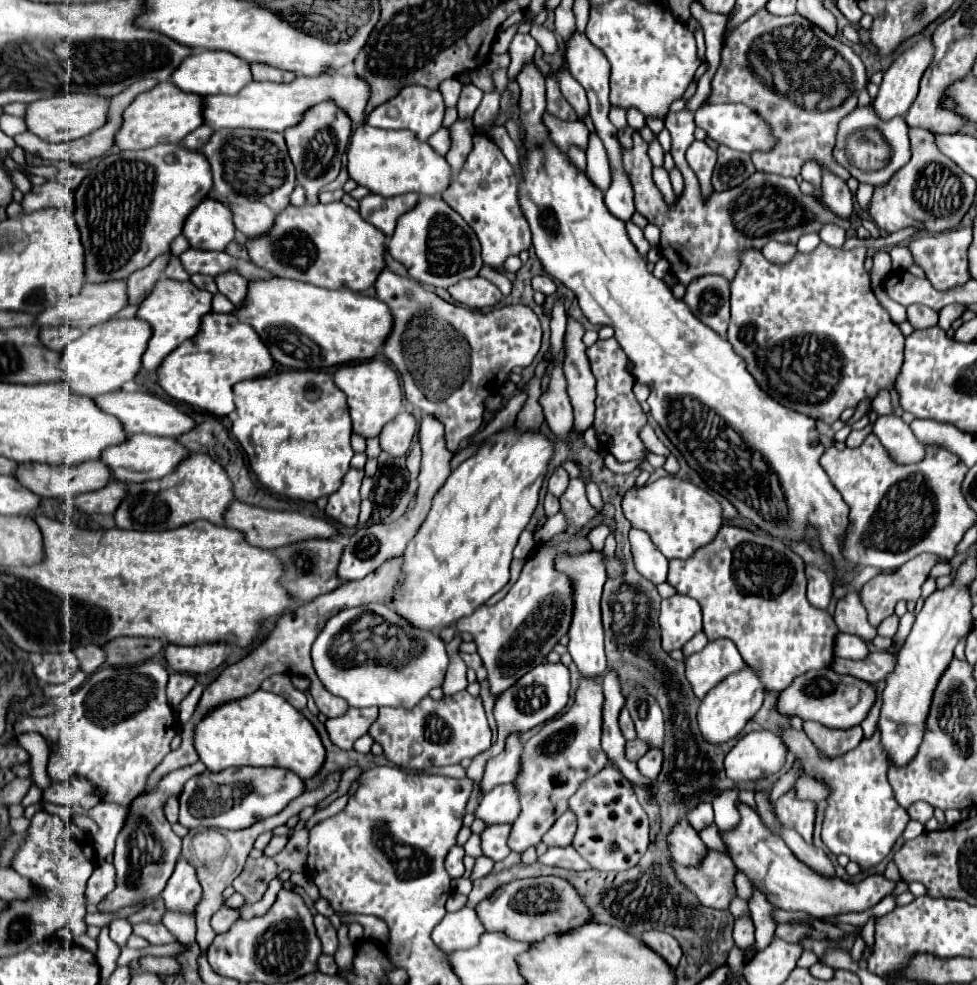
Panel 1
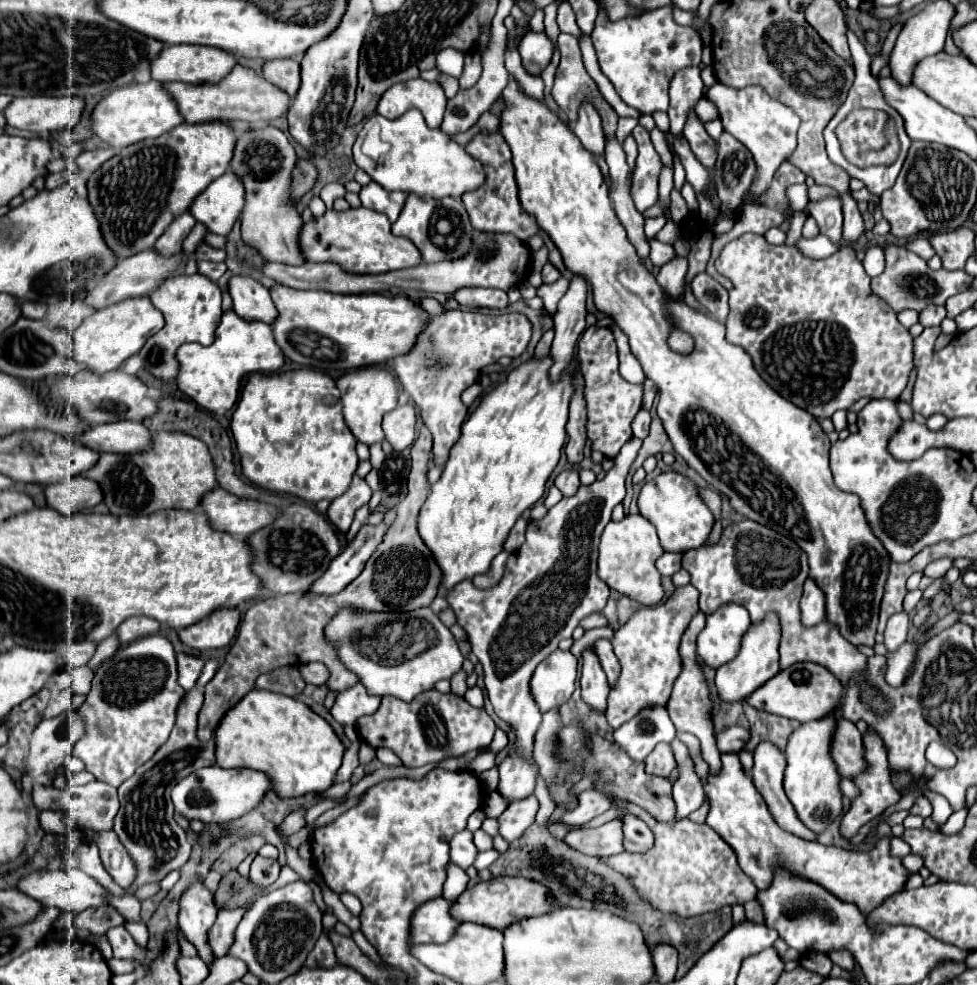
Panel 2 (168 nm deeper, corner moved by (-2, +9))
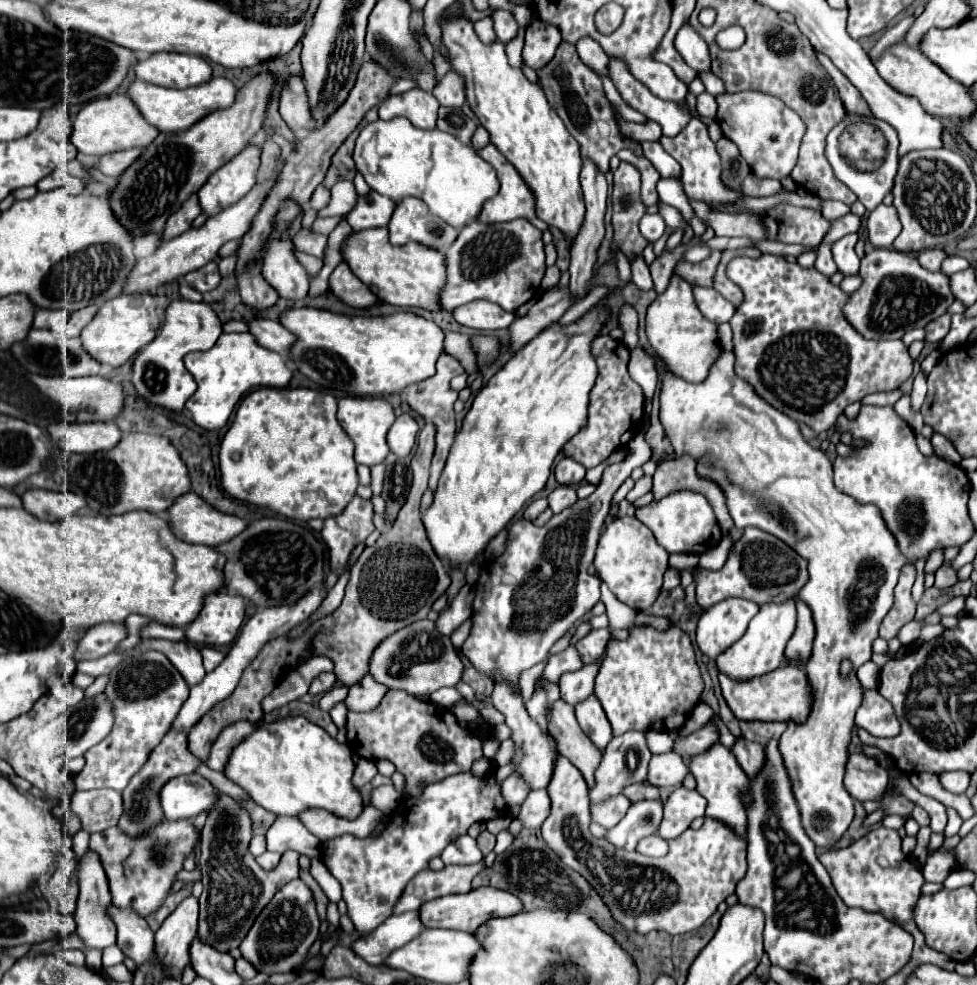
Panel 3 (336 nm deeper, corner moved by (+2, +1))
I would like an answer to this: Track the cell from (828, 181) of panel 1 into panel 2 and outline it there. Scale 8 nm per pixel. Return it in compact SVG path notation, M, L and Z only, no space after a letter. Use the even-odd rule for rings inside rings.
M842 193L842 207L844 207L844 227L842 227L842 241L856 243L858 237L864 233L864 221L858 211L856 201L850 197L850 193Z

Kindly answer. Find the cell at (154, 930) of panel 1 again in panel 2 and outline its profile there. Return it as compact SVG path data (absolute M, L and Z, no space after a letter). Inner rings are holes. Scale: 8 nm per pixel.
M110 893L108 896L110 905L116 905L116 909L122 913L122 917L128 917L130 921L136 921L140 917L140 901L132 895L126 897L114 897Z

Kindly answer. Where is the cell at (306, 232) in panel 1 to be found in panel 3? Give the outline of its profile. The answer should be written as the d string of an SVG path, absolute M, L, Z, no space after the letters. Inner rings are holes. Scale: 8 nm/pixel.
M362 229L352 231L340 245L342 261L348 263L350 271L370 287L380 301L400 307L424 307L440 309L438 293L444 287L444 253L426 249L418 243L406 243L402 247L388 243L388 229Z

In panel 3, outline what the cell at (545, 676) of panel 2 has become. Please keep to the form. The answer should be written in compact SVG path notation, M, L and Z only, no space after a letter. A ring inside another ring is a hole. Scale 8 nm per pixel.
M568 647L566 651L558 655L550 655L548 663L542 669L542 679L548 683L560 683L560 677L568 671L578 671L582 663L578 661L578 651L574 647Z

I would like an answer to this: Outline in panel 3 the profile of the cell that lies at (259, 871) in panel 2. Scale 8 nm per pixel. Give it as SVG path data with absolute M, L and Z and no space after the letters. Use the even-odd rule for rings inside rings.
M270 851L262 853L262 855L256 859L256 863L258 863L264 871L272 871L272 869L278 865L278 861L280 861L280 853L270 853Z

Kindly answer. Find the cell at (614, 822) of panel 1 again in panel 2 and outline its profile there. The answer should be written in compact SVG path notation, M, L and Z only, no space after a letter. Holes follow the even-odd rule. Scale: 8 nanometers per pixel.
M626 815L622 817L624 823L624 849L632 853L642 853L652 849L654 845L654 833L650 827L640 821L636 815Z

